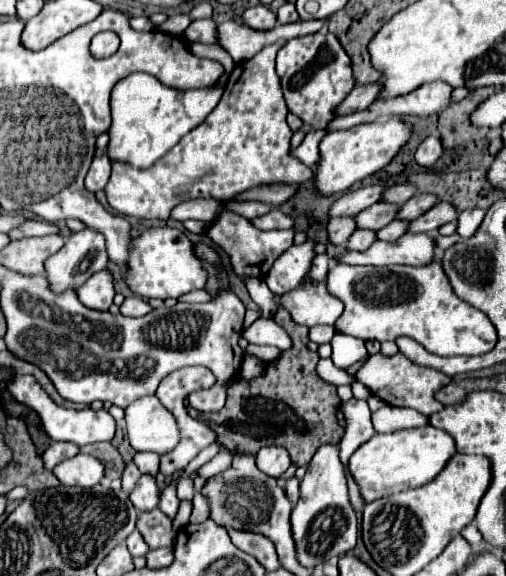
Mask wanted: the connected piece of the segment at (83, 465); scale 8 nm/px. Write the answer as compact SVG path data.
M78 453L76 457L66 459L58 467L54 467L54 475L60 479L62 485L76 485L83 489L90 489L102 481L104 465L94 455Z

